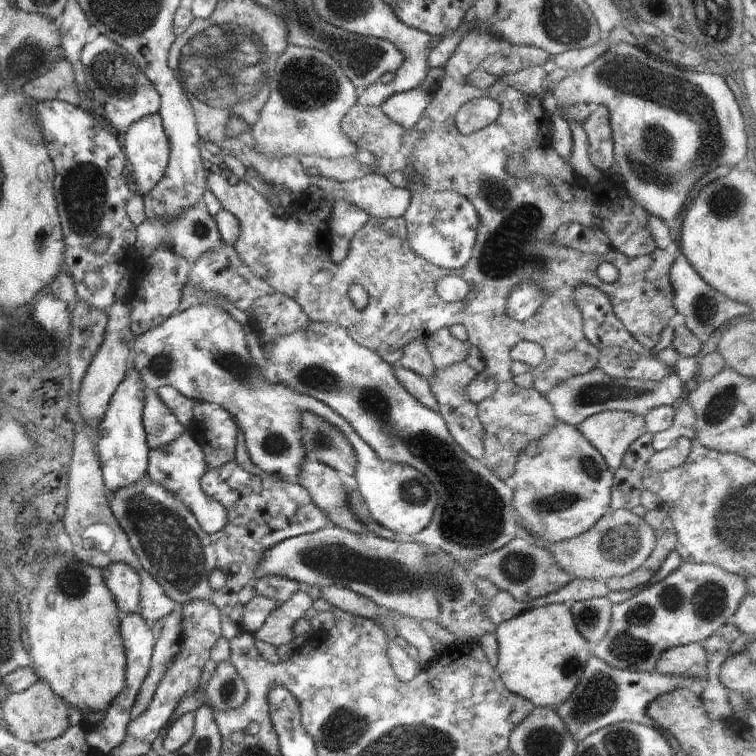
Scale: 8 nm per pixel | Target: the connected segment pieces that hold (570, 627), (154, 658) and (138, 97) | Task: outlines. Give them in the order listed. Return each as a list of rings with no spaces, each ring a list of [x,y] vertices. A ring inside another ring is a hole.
[[[552,603],[537,608],[532,607],[499,624],[494,633],[499,646],[496,671],[504,686],[510,692],[527,698],[535,707],[556,708],[562,704],[578,686],[587,660],[592,656],[592,644],[574,626],[574,619],[570,614],[570,604]]]
[[[182,608],[171,612],[164,618],[164,626],[160,630],[160,637],[156,640],[151,654],[148,674],[145,676],[144,682],[136,697],[136,702],[129,712],[131,719],[137,719],[148,708],[149,702],[152,700],[158,688],[160,679],[181,651],[181,644],[183,643],[182,621]]]
[[[100,34],[93,42],[86,43],[81,50],[85,86],[90,93],[92,106],[102,112],[107,125],[123,135],[128,127],[141,118],[159,112],[161,98],[156,86],[140,70],[139,63],[127,50]]]

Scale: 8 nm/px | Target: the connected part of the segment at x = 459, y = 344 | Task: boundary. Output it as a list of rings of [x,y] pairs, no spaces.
[[[442,327],[437,330],[430,338],[426,338],[424,343],[436,369],[443,369],[455,362],[464,360],[477,373],[484,371],[486,368],[480,349],[468,341],[456,339],[450,333],[449,327]]]

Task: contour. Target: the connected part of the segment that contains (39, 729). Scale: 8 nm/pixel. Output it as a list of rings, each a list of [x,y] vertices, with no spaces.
[[[38,679],[30,688],[19,693],[11,693],[2,708],[2,718],[8,732],[22,742],[39,743],[59,737],[69,727],[69,705],[52,692],[45,680]]]

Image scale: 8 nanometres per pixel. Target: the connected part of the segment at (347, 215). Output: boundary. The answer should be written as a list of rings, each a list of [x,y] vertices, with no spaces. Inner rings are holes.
[[[337,201],[331,208],[329,235],[338,234],[350,240],[370,218],[360,207],[344,201]]]

